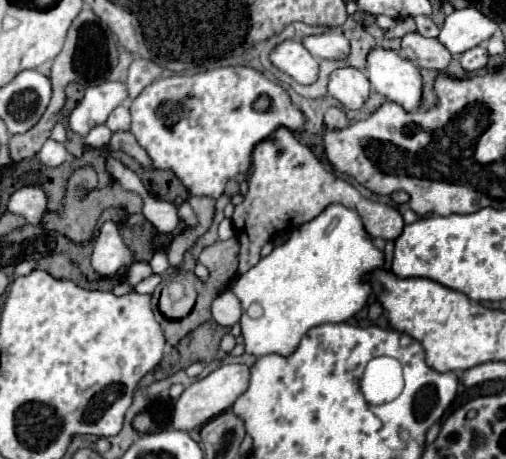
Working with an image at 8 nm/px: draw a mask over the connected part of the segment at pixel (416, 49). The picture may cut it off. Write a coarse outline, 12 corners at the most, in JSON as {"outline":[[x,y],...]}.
{"outline":[[402,38],[402,54],[418,66],[446,70],[452,56],[438,38]]}

